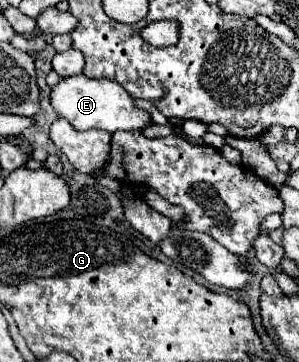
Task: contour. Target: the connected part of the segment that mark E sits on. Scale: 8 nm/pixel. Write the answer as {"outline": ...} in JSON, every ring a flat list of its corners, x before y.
{"outline":[[73,75,61,79,51,89,51,105,59,117,65,117,75,129,103,129,103,131,141,131,153,125,153,119,147,111,139,109,133,97,111,79,89,79,85,75]]}

